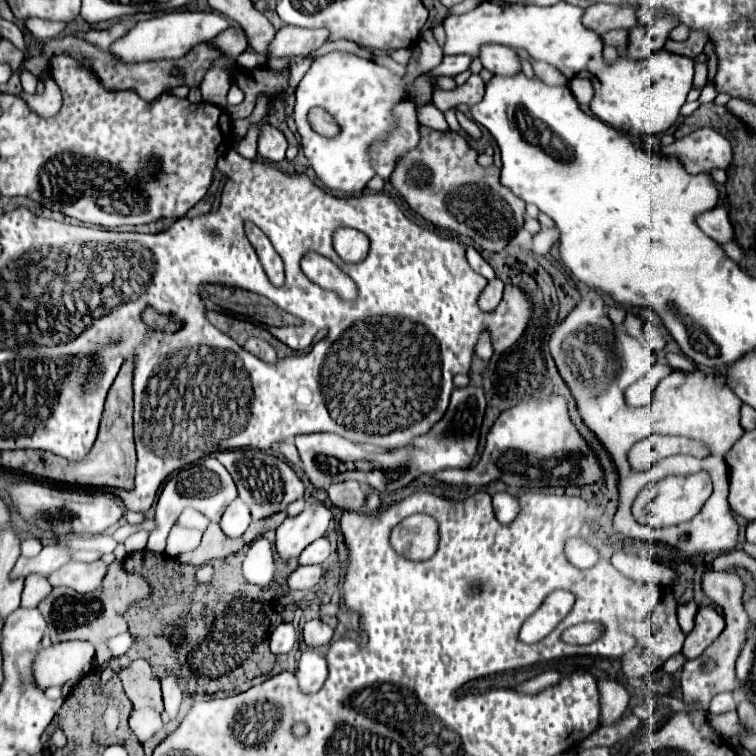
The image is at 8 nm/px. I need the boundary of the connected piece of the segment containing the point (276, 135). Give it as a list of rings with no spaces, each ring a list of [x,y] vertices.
[[[266,127],[266,131],[258,141],[258,155],[268,161],[282,161],[286,147],[288,147],[286,137],[278,129]]]

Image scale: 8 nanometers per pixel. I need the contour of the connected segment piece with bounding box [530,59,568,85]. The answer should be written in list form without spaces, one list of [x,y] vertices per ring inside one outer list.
[[[530,59],[530,63],[534,67],[534,73],[544,83],[550,83],[550,85],[566,85],[568,83],[568,79],[556,67],[552,67],[550,63],[544,63],[544,61],[538,61],[538,59]]]

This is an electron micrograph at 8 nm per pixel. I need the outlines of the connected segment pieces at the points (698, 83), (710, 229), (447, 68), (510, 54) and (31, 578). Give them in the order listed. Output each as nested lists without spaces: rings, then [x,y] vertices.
[[[695,63],[694,71],[696,71],[696,73],[694,73],[694,87],[702,89],[708,81],[708,67],[706,67],[706,63]]]
[[[716,207],[714,211],[706,211],[696,219],[698,227],[718,243],[732,243],[734,241],[734,225],[730,223],[730,215],[726,207]]]
[[[470,55],[444,57],[444,59],[442,59],[442,63],[440,63],[440,65],[438,65],[432,73],[436,73],[436,75],[450,75],[450,77],[454,77],[454,75],[458,75],[458,73],[466,71],[466,69],[470,67],[470,63],[472,63],[472,57],[470,57]]]
[[[486,43],[480,47],[480,61],[482,65],[492,71],[494,75],[516,75],[520,71],[520,61],[514,49],[496,45],[496,43]]]
[[[28,575],[24,579],[22,607],[36,607],[50,593],[50,589],[50,583],[42,575]]]

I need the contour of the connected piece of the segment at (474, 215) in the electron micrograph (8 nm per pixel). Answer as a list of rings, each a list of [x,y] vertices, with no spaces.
[[[422,127],[422,143],[418,145],[418,151],[406,155],[390,181],[406,203],[426,221],[472,237],[480,249],[502,251],[510,237],[514,237],[524,225],[524,201],[500,183],[498,167],[480,167],[476,157],[478,151],[458,133],[440,133]]]

